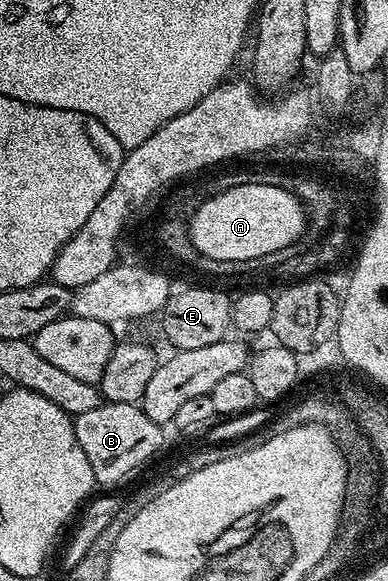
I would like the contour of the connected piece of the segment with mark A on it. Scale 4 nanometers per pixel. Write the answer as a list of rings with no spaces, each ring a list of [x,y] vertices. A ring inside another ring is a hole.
[[[250,181],[236,182],[235,187],[206,200],[189,219],[189,234],[193,245],[202,258],[213,258],[216,261],[247,261],[249,258],[261,258],[266,254],[276,253],[303,239],[303,230],[308,227],[307,213],[293,192]]]

